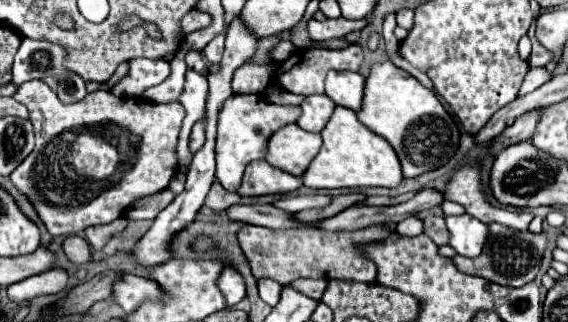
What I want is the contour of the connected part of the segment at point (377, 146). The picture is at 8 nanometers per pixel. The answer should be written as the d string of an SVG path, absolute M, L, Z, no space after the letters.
M336 106L330 122L324 126L322 148L312 160L306 176L302 176L304 186L308 188L364 188L364 186L382 186L396 188L404 180L402 164L398 154L386 140L370 128L366 128L354 110Z

